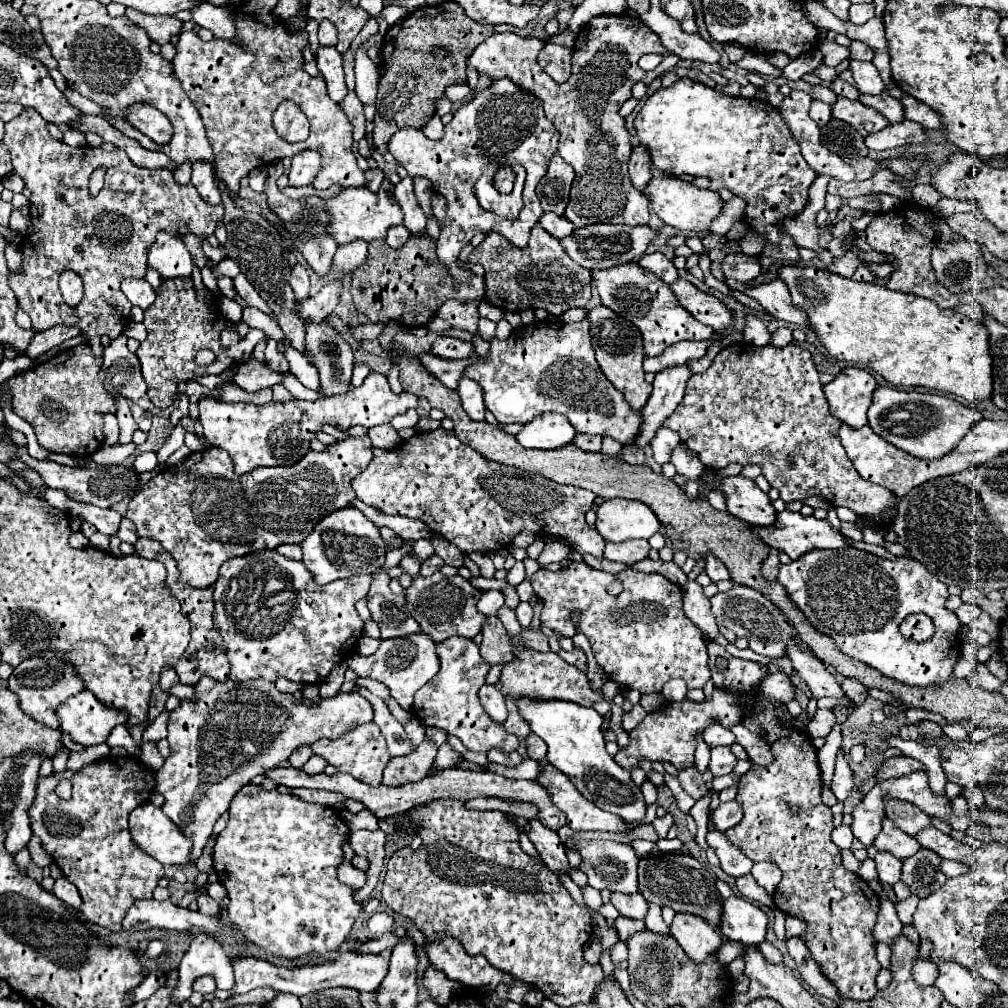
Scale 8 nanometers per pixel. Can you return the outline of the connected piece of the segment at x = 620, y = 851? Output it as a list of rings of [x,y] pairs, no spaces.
[[[570,840],[566,842],[566,848],[576,848],[582,856],[580,868],[582,872],[588,876],[588,884],[596,890],[616,890],[616,892],[624,892],[624,894],[632,894],[638,892],[638,874],[636,874],[636,866],[638,866],[638,856],[632,850],[632,846],[628,844],[620,844],[620,842],[612,842],[612,840]]]

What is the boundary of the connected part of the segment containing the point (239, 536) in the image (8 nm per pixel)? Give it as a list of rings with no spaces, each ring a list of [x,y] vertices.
[[[350,436],[338,444],[328,446],[324,452],[310,450],[300,462],[292,466],[258,468],[238,478],[226,450],[206,448],[202,452],[190,454],[184,464],[166,468],[146,482],[144,488],[132,498],[126,518],[136,524],[138,538],[158,540],[174,556],[182,582],[206,588],[216,582],[218,570],[226,560],[246,556],[256,550],[272,550],[280,544],[300,544],[326,514],[350,506],[350,502],[356,498],[354,490],[350,488],[350,480],[366,470],[370,460],[370,438]]]

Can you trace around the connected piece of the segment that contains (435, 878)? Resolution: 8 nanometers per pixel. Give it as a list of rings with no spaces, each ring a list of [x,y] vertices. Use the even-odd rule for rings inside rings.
[[[446,798],[442,802],[432,802],[430,806],[416,806],[414,810],[414,822],[422,824],[418,836],[422,838],[422,848],[418,850],[412,850],[412,848],[402,848],[398,850],[386,864],[386,876],[384,876],[384,886],[382,886],[382,900],[386,902],[386,906],[390,910],[394,910],[396,914],[402,914],[406,918],[410,918],[416,928],[430,940],[430,942],[440,942],[442,938],[456,938],[460,940],[460,944],[464,946],[464,950],[470,954],[470,956],[476,956],[476,954],[482,954],[486,956],[486,960],[490,960],[490,966],[510,974],[512,978],[518,978],[522,982],[528,982],[532,984],[534,988],[542,990],[542,994],[552,1000],[554,1004],[558,1006],[572,1006],[572,1004],[584,1004],[584,1002],[590,1002],[596,994],[596,986],[598,982],[602,982],[602,968],[600,964],[586,964],[584,958],[582,958],[582,948],[584,944],[590,940],[592,936],[592,920],[590,920],[590,912],[586,906],[578,906],[574,902],[574,898],[568,894],[568,890],[560,884],[560,880],[550,874],[550,870],[546,870],[544,864],[536,862],[534,858],[530,858],[528,854],[522,852],[520,844],[518,844],[518,838],[520,838],[520,832],[514,824],[508,822],[508,818],[498,812],[498,810],[470,810],[466,808],[466,802],[462,800],[456,800],[456,798]]]

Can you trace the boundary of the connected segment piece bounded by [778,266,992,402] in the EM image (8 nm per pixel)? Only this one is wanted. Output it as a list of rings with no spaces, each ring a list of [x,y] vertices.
[[[782,266],[778,278],[786,282],[792,302],[808,314],[812,330],[836,360],[872,368],[894,386],[924,386],[962,396],[970,402],[980,402],[992,396],[992,356],[988,356],[988,330],[982,322],[976,322],[962,312],[942,310],[932,300],[914,294],[910,296],[906,292],[892,292],[878,284],[842,278],[816,266]]]

